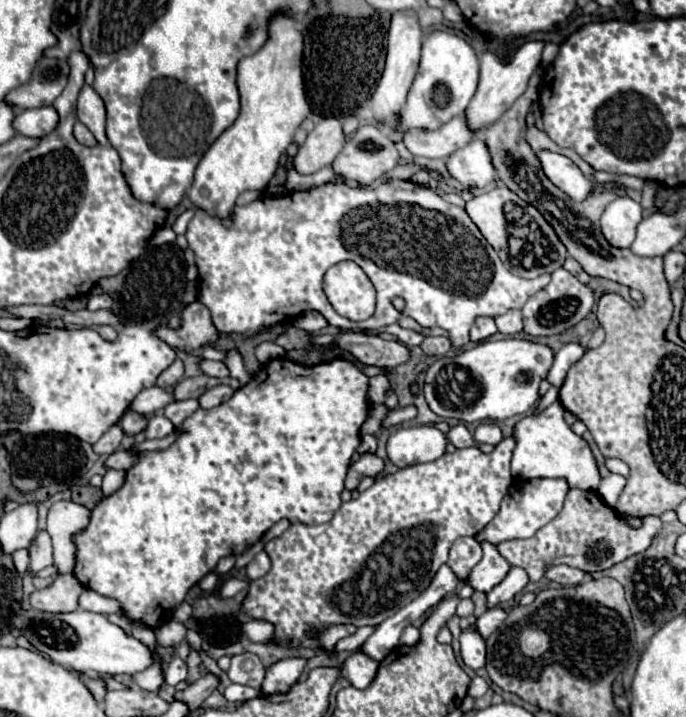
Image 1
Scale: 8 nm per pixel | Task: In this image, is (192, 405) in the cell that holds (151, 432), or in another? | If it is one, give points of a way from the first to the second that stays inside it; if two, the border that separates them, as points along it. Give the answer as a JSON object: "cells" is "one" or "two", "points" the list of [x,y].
{"cells":"two","points":[[162,412],[163,415],[166,416],[166,418],[170,420],[170,422],[176,428]]}

